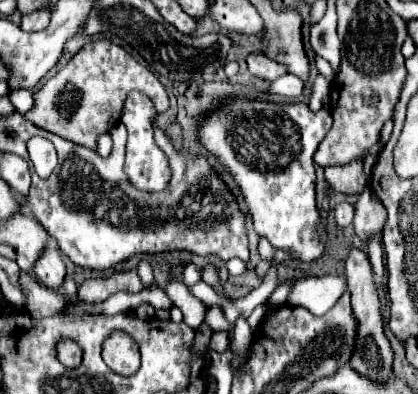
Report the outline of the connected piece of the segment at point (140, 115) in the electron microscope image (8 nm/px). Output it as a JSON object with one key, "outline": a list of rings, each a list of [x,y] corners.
{"outline":[[[136,92],[130,94],[128,100],[125,101],[122,111],[122,122],[128,128],[128,144],[126,144],[126,162],[124,162],[124,172],[128,176],[128,180],[132,180],[132,186],[140,188],[140,190],[164,190],[171,179],[171,170],[168,165],[167,157],[163,151],[154,142],[152,136],[152,124],[156,118],[156,108],[152,106],[152,102],[148,102],[148,98],[144,98],[144,94]]]}

